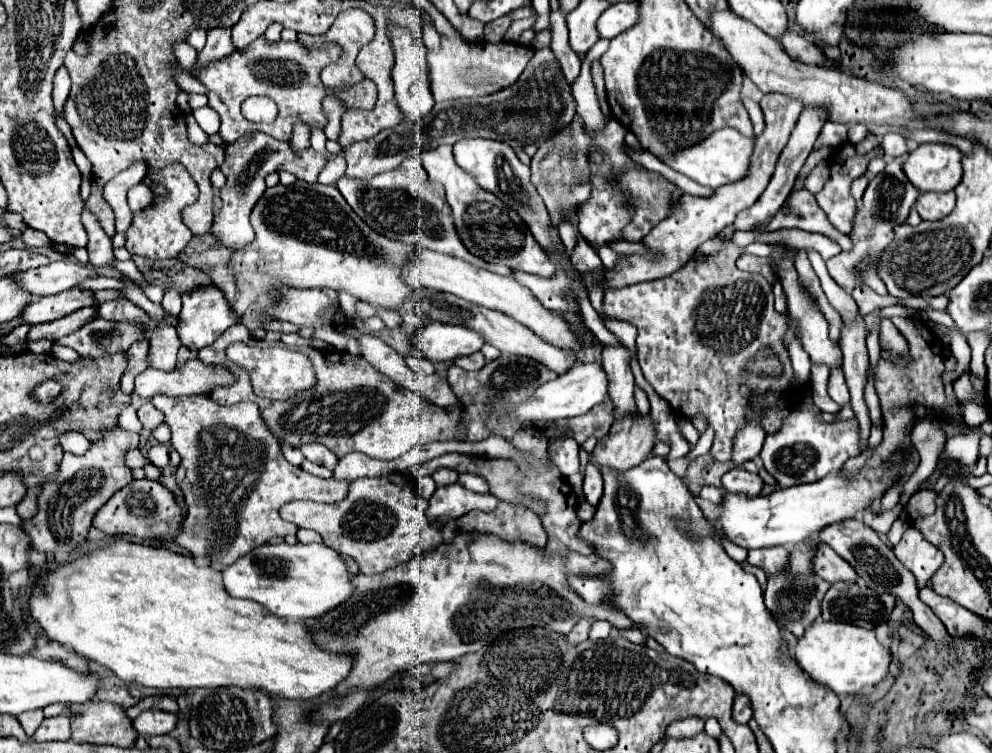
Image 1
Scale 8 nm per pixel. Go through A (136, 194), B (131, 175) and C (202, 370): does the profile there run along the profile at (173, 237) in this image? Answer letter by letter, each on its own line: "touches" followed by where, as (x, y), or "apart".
A: touches (148, 207)
B: touches (131, 222)
C: apart

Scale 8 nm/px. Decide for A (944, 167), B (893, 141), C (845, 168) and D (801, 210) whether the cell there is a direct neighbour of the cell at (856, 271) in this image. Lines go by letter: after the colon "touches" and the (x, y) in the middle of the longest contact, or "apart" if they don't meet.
A: touches (908, 178)
B: touches (895, 157)
C: touches (853, 218)
D: touches (851, 244)

